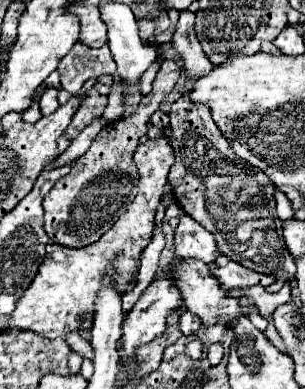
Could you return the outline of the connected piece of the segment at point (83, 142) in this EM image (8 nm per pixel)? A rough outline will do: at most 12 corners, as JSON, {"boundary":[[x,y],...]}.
{"boundary":[[94,120],[72,140],[68,150],[54,162],[56,168],[68,166],[90,148],[92,138],[104,122]]}

